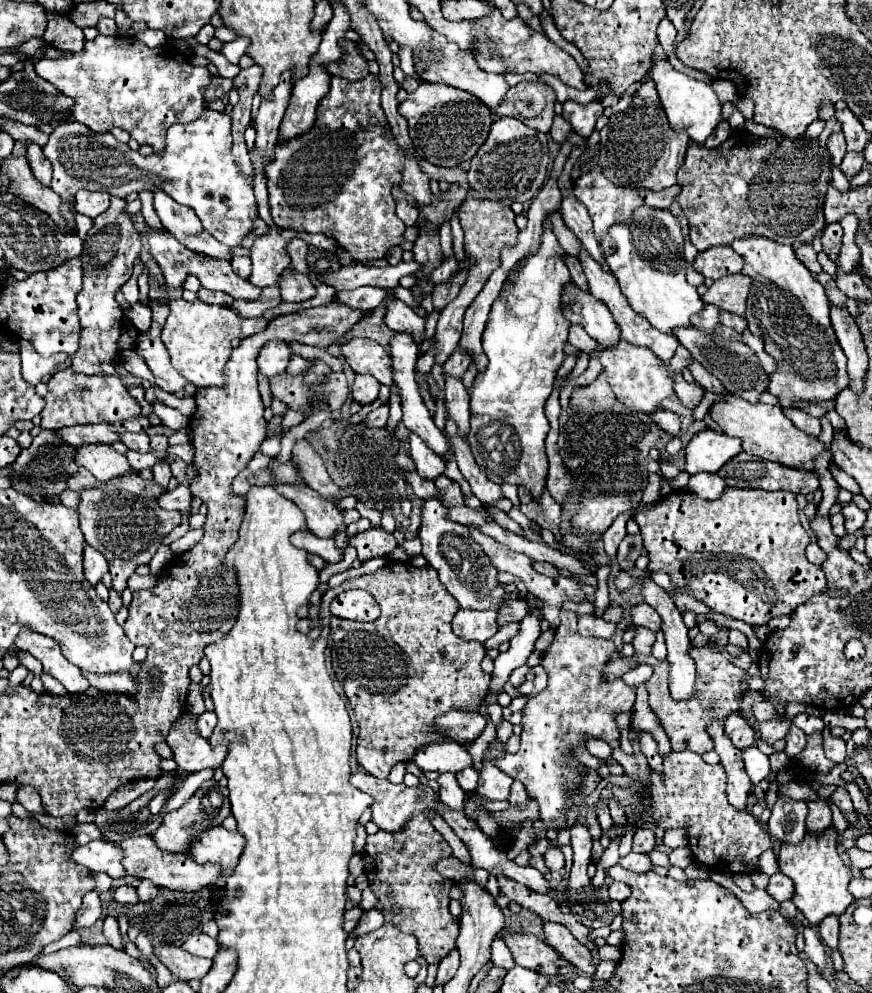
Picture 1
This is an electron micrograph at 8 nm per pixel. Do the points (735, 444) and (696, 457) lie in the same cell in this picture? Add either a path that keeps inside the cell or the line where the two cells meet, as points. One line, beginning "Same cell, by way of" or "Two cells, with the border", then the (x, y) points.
Same cell, by way of (715, 450)

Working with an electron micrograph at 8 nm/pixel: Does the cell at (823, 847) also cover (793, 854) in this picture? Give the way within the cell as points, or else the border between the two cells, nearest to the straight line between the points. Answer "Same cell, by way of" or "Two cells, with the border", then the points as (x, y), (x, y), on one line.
Same cell, by way of (811, 856)

